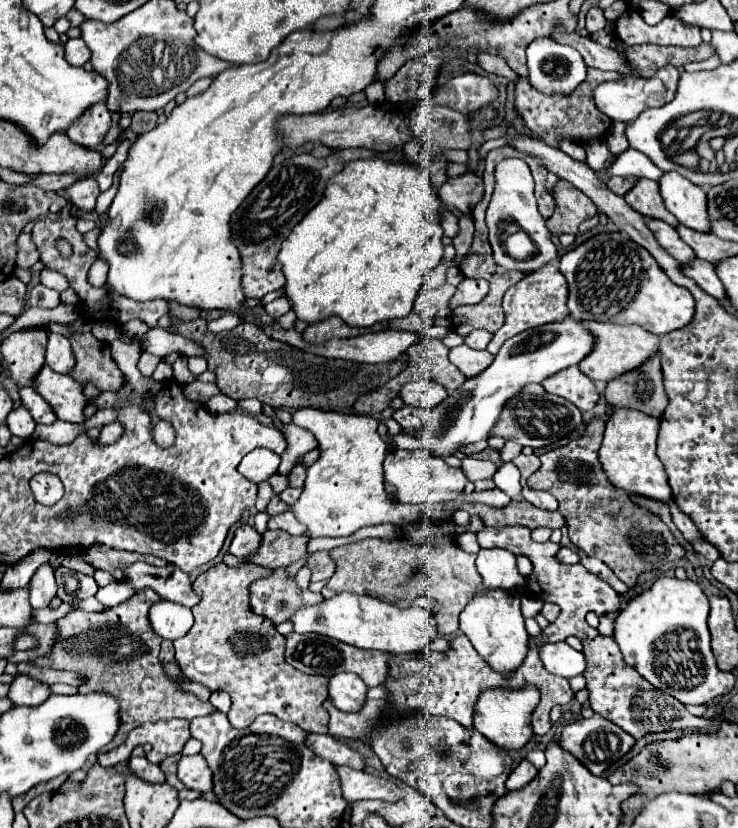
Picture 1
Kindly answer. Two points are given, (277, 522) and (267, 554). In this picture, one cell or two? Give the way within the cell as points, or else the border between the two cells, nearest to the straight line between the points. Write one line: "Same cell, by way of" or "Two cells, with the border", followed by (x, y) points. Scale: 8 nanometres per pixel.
Two cells, with the border (268, 530), (285, 531), (286, 533), (289, 533), (289, 535), (293, 535), (294, 537), (301, 537), (302, 535), (306, 535)

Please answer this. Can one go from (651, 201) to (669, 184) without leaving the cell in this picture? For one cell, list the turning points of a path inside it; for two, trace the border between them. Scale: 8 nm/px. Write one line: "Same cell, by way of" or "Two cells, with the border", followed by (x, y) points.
Two cells, with the border (658, 182), (660, 193), (663, 197), (666, 209), (668, 209), (668, 211), (670, 211), (672, 215), (676, 216), (676, 219), (679, 221), (679, 224)

